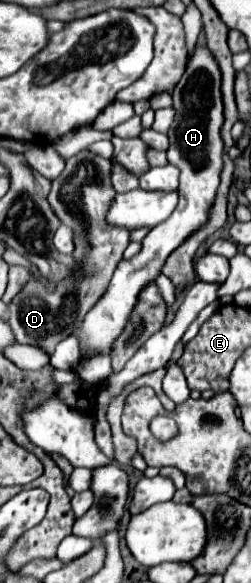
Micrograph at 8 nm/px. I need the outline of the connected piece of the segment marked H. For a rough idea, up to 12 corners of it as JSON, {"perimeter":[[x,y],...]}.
{"perimeter":[[196,47],[176,85],[168,161],[180,201],[86,313],[110,353],[136,297],[208,219],[222,171],[220,69]]}

